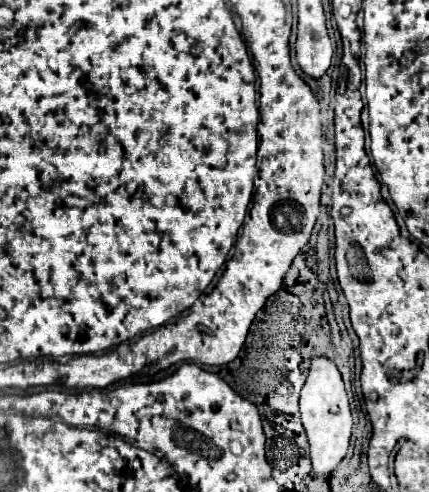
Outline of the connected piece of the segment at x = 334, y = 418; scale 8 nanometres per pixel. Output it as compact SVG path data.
M314 358L310 366L310 374L300 394L300 414L302 424L310 442L310 460L312 472L316 476L324 476L332 472L348 452L350 434L352 434L352 412L348 404L348 396L344 390L344 382L334 362L328 358Z

